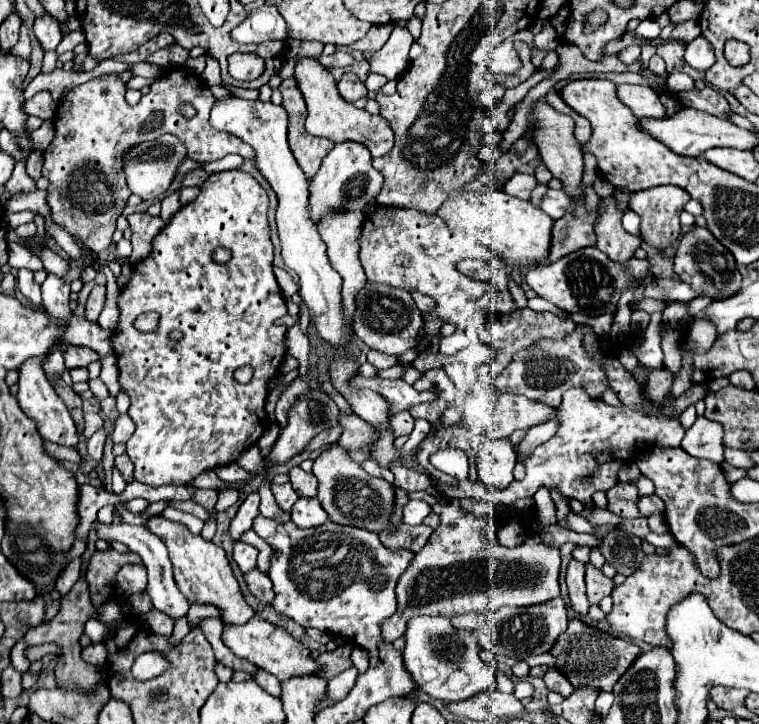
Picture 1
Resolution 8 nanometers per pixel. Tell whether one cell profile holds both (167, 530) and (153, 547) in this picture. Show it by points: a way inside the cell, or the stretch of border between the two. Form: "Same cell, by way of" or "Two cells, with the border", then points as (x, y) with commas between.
Two cells, with the border (146, 526), (156, 536), (159, 536), (160, 540), (167, 546), (169, 559), (171, 559), (171, 565), (173, 566), (173, 577), (178, 590), (182, 594)

